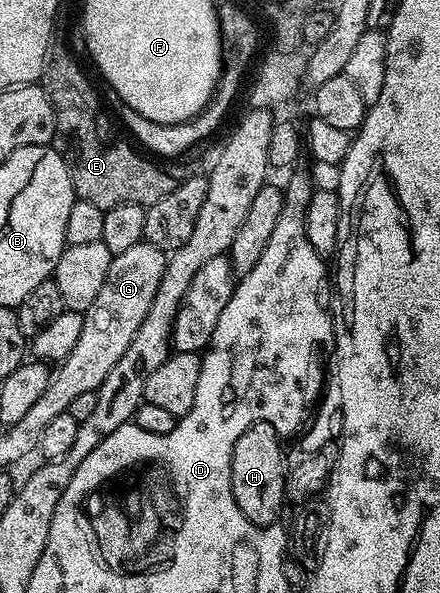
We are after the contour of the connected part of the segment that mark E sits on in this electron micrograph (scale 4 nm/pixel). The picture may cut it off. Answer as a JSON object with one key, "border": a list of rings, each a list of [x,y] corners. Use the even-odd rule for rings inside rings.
{"border":[[[51,48],[46,58],[44,88],[54,108],[52,145],[66,161],[77,200],[96,203],[103,211],[124,203],[149,207],[174,190],[175,178],[153,165],[158,163],[139,152],[129,140],[117,141],[102,126],[106,117],[98,106],[98,97],[68,50]]]}

